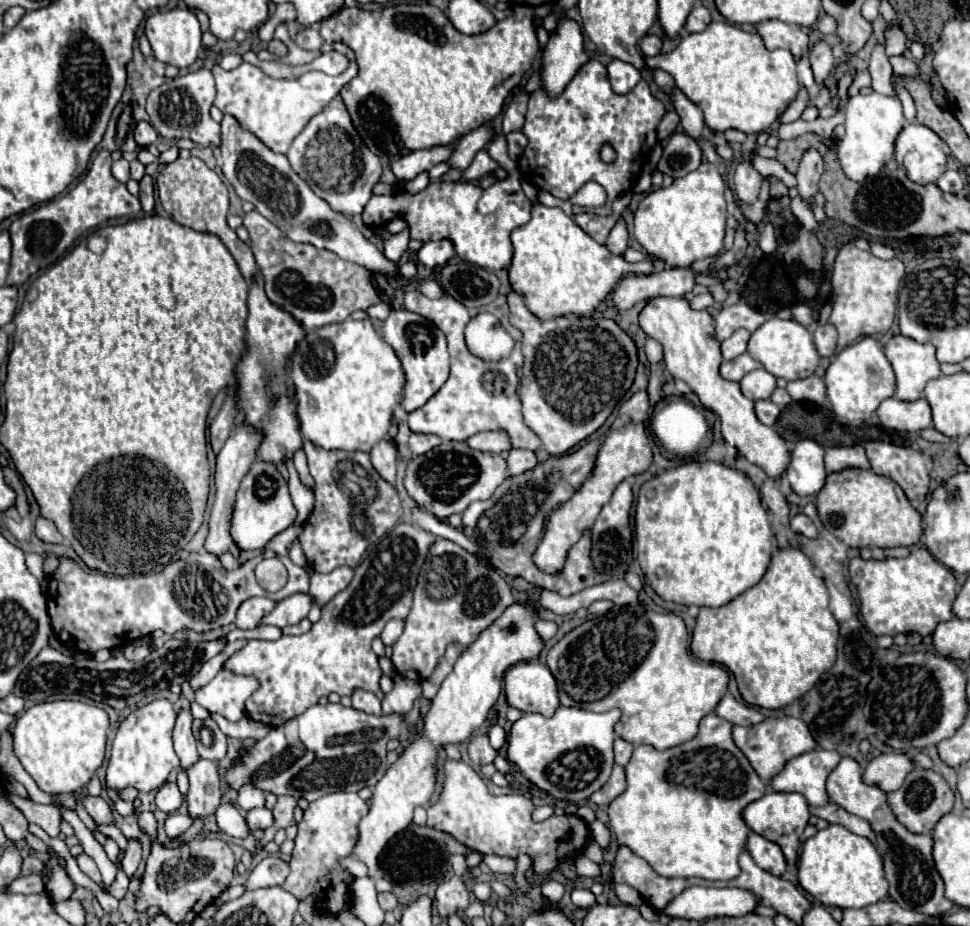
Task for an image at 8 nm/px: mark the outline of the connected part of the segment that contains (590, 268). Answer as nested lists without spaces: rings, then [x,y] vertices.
[[[528,182],[521,183],[527,198],[533,203],[529,223],[513,229],[513,261],[509,267],[509,281],[513,291],[525,297],[527,309],[539,319],[555,319],[561,315],[591,315],[595,307],[613,291],[619,279],[633,269],[651,273],[651,263],[631,265],[623,257],[613,255],[605,245],[591,239],[571,217],[561,209],[536,205],[537,188]]]

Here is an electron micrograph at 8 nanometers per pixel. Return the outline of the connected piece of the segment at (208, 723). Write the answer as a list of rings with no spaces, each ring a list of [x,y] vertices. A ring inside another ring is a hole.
[[[195,719],[195,721],[193,721],[193,735],[195,735],[195,739],[199,741],[199,743],[197,743],[197,749],[199,749],[199,755],[201,755],[203,759],[209,759],[209,761],[215,761],[215,763],[217,763],[217,761],[221,761],[221,759],[227,755],[227,737],[221,733],[221,729],[217,727],[217,723],[215,723],[213,719],[203,719],[203,721],[201,721],[201,719]],[[201,727],[209,727],[209,729],[213,731],[213,745],[211,745],[211,747],[205,747],[205,745],[199,741],[199,731],[201,731]]]

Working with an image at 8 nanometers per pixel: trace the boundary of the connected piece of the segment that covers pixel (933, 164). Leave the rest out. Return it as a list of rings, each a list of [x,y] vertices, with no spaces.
[[[905,123],[895,141],[895,159],[915,183],[935,183],[947,169],[941,139],[921,123]]]

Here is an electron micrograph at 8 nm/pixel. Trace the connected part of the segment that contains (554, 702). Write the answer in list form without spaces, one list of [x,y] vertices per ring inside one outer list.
[[[521,661],[505,673],[507,703],[523,713],[555,715],[559,707],[557,683],[547,665]]]

